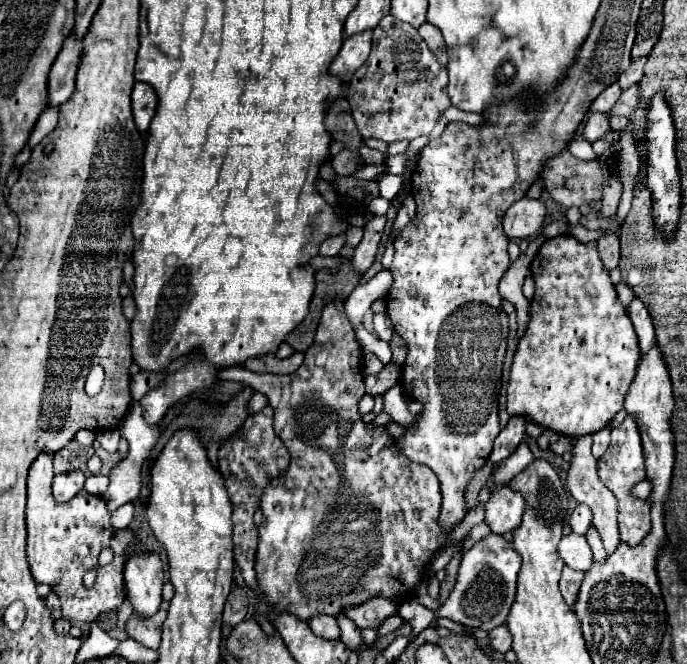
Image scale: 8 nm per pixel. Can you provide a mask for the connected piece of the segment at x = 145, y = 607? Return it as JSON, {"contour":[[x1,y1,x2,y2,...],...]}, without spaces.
{"contour":[[132,553,124,565,128,599,138,615,154,615,162,603,164,565,158,553]]}

